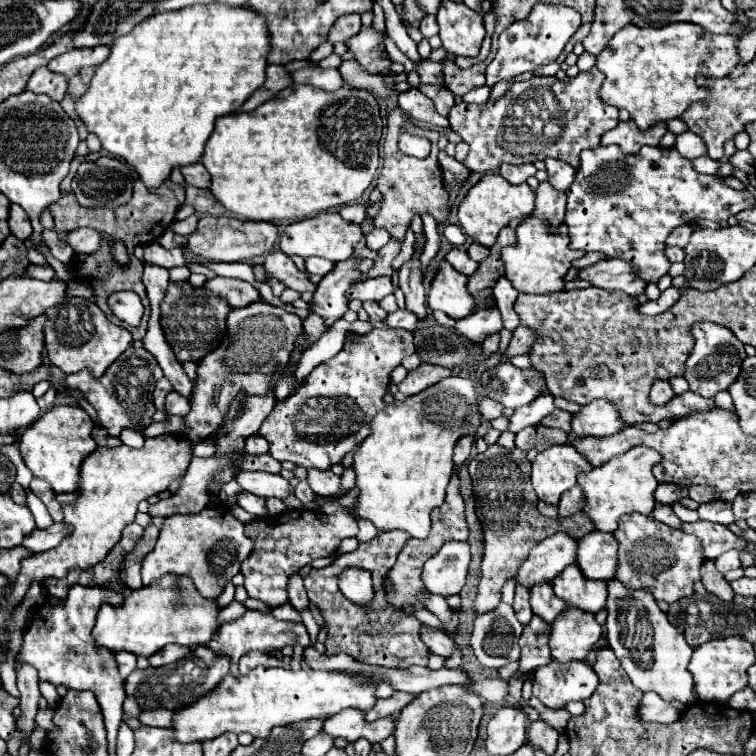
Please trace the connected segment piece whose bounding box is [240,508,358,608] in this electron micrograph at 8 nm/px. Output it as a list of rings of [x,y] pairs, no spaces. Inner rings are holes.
[[[286,510],[284,514],[272,520],[254,520],[246,524],[246,536],[254,540],[254,552],[242,562],[240,572],[244,574],[246,582],[244,588],[248,590],[250,598],[258,598],[266,602],[270,608],[282,606],[288,602],[288,580],[296,574],[302,566],[310,564],[316,558],[330,556],[344,538],[356,536],[358,524],[346,512],[324,514],[322,510]]]

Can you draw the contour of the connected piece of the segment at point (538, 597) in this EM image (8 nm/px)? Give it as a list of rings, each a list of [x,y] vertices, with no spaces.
[[[536,584],[532,586],[530,594],[532,594],[530,604],[532,604],[534,614],[542,616],[544,620],[554,622],[566,608],[566,604],[558,596],[554,596],[554,590],[550,584]]]

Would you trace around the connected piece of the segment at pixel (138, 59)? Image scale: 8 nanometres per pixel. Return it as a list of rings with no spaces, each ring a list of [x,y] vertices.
[[[210,2],[210,4],[186,6],[182,10],[162,12],[162,14],[150,16],[142,24],[136,24],[136,28],[128,36],[122,36],[122,38],[118,38],[114,42],[110,56],[96,68],[96,74],[94,74],[94,78],[90,82],[90,88],[76,102],[76,112],[78,112],[80,120],[88,126],[88,132],[94,132],[100,138],[104,150],[108,150],[110,154],[122,156],[128,164],[134,166],[134,170],[140,174],[140,178],[142,178],[142,182],[146,186],[156,188],[170,176],[170,170],[174,166],[200,162],[200,158],[204,154],[204,148],[206,148],[206,142],[208,142],[208,138],[210,138],[210,134],[214,130],[214,118],[218,118],[222,114],[234,114],[258,88],[262,88],[262,84],[266,80],[268,54],[270,54],[270,30],[266,26],[266,18],[264,18],[264,14],[260,14],[260,12],[252,10],[252,8]]]

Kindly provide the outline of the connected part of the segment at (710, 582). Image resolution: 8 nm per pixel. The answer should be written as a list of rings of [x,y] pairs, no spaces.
[[[704,560],[702,568],[700,568],[700,574],[702,574],[702,582],[706,586],[706,590],[714,596],[718,596],[720,600],[724,602],[730,602],[734,592],[730,588],[730,582],[724,578],[724,574],[720,574],[714,566],[714,560]]]

